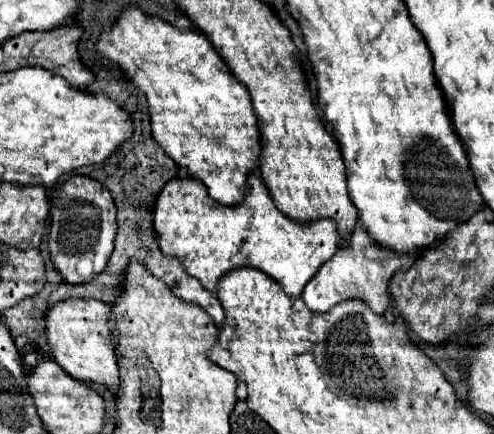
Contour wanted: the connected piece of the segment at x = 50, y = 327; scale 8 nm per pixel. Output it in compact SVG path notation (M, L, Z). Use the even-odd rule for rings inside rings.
M67 300L49 308L45 316L47 342L53 350L55 362L63 366L75 380L101 384L107 388L119 386L119 368L115 356L115 342L107 328L111 306L99 300Z

